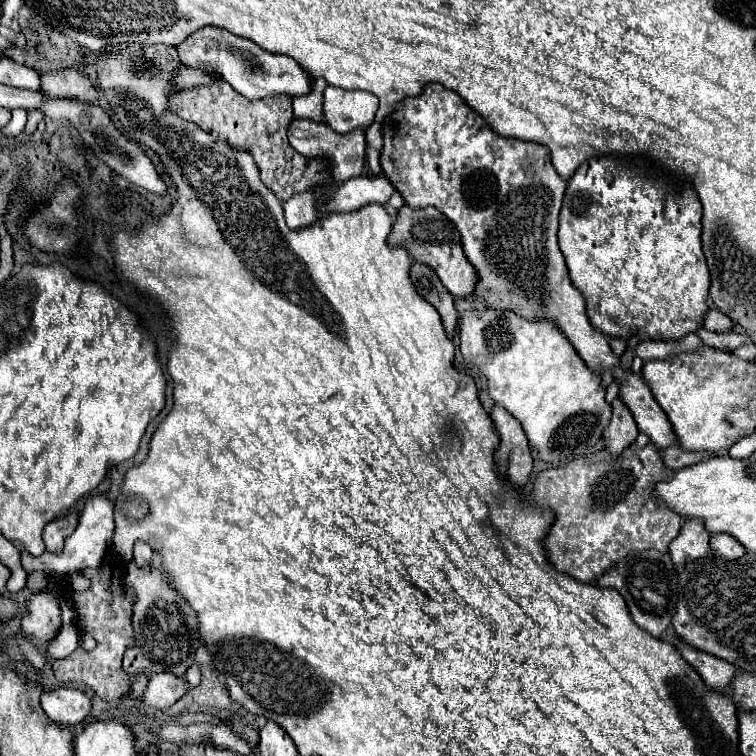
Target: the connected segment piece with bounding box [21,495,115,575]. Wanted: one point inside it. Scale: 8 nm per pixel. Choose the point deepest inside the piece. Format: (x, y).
(85, 548)

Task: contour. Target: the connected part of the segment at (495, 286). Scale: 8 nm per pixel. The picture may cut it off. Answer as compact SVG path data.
M427 83L419 95L401 99L385 117L381 169L409 207L433 205L457 225L463 251L479 275L475 297L485 307L511 309L525 319L551 319L593 371L613 369L621 383L621 401L629 405L641 433L661 449L677 441L643 377L619 367L607 337L591 325L585 299L571 283L557 245L565 181L555 173L545 145L497 135L455 91Z

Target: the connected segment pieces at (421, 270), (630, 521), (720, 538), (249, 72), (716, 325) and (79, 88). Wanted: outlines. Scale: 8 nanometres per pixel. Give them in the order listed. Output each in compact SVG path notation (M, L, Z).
M413 261L409 273L411 273L411 281L413 281L417 293L421 297L425 297L425 301L437 309L437 313L441 315L443 327L447 331L447 337L453 339L453 333L455 333L455 327L459 321L459 313L455 311L451 293L445 289L441 279L437 277L437 273L429 265Z
M647 443L647 447L631 445L623 449L619 457L613 457L607 449L603 449L593 457L583 457L567 463L565 467L543 471L535 481L535 491L531 495L531 501L535 505L551 507L557 513L557 519L549 535L543 539L553 567L557 567L559 571L563 569L565 573L573 575L579 581L595 583L601 573L613 567L633 549L635 551L657 549L661 553L667 553L669 543L677 537L681 529L681 517L677 517L671 509L665 509L665 505L657 505L657 497L653 497L653 489L659 481L669 479L671 473L673 473L671 469L665 469L665 463L661 461L661 453L655 449L653 443Z
M717 533L711 537L711 551L715 557L739 559L745 553L745 547L735 537L729 537L729 533Z
M203 27L197 33L193 33L189 39L185 39L181 45L177 45L179 59L189 65L197 67L207 73L217 73L221 79L225 79L233 89L237 89L247 99L263 99L267 95L275 93L289 93L289 95L305 95L311 89L309 75L293 61L291 57L277 55L277 53L265 53L261 47L257 47L249 39L241 39L225 29L219 27Z
M709 303L709 311L705 315L703 327L709 331L715 331L715 333L725 333L725 331L731 331L731 325L733 325L733 321L729 321L729 317L725 317L719 309L715 309L715 305Z
M75 67L63 71L49 71L41 76L39 88L47 97L97 101L101 91L93 85L93 75L81 75Z

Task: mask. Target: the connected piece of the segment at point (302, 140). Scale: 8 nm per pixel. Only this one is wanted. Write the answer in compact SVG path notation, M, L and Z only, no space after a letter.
M295 119L293 125L289 127L289 141L299 153L305 153L309 157L327 157L329 159L329 171L333 173L333 185L331 187L337 187L351 177L367 175L365 132L361 129L356 129L347 135L341 135L341 133L333 133L333 129L329 129L325 123L315 123L309 119Z

